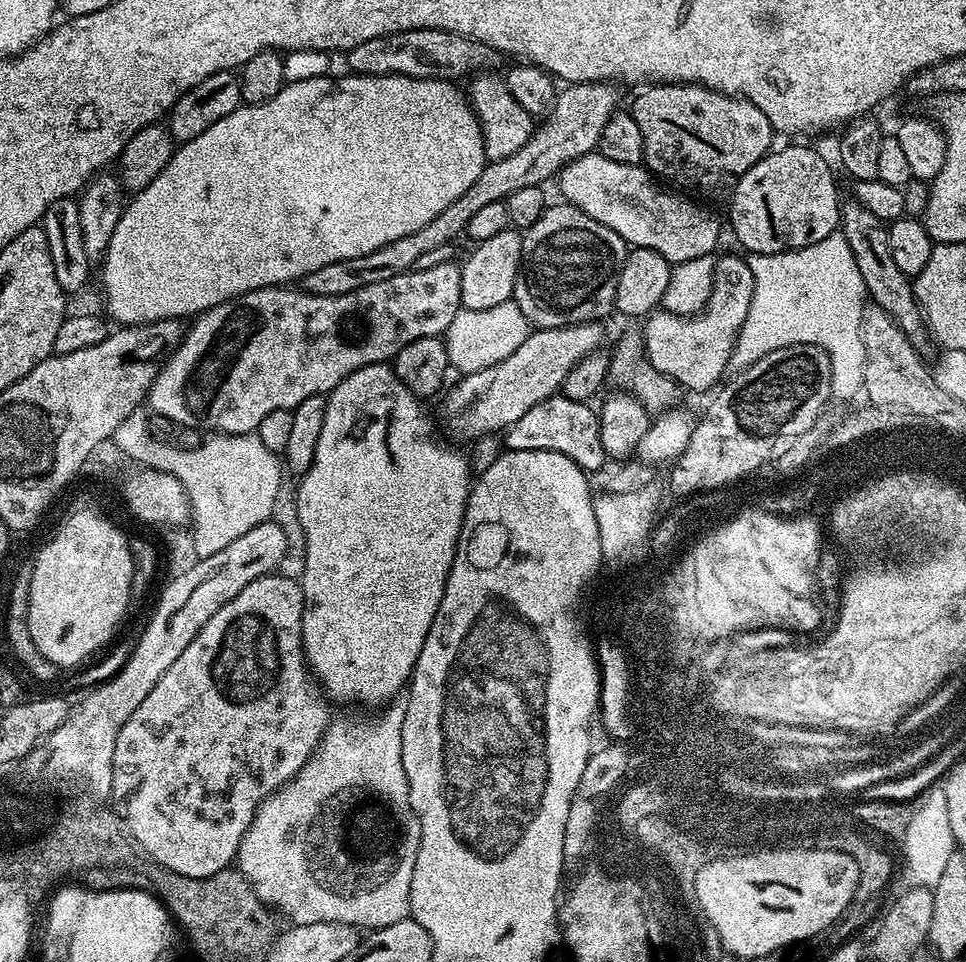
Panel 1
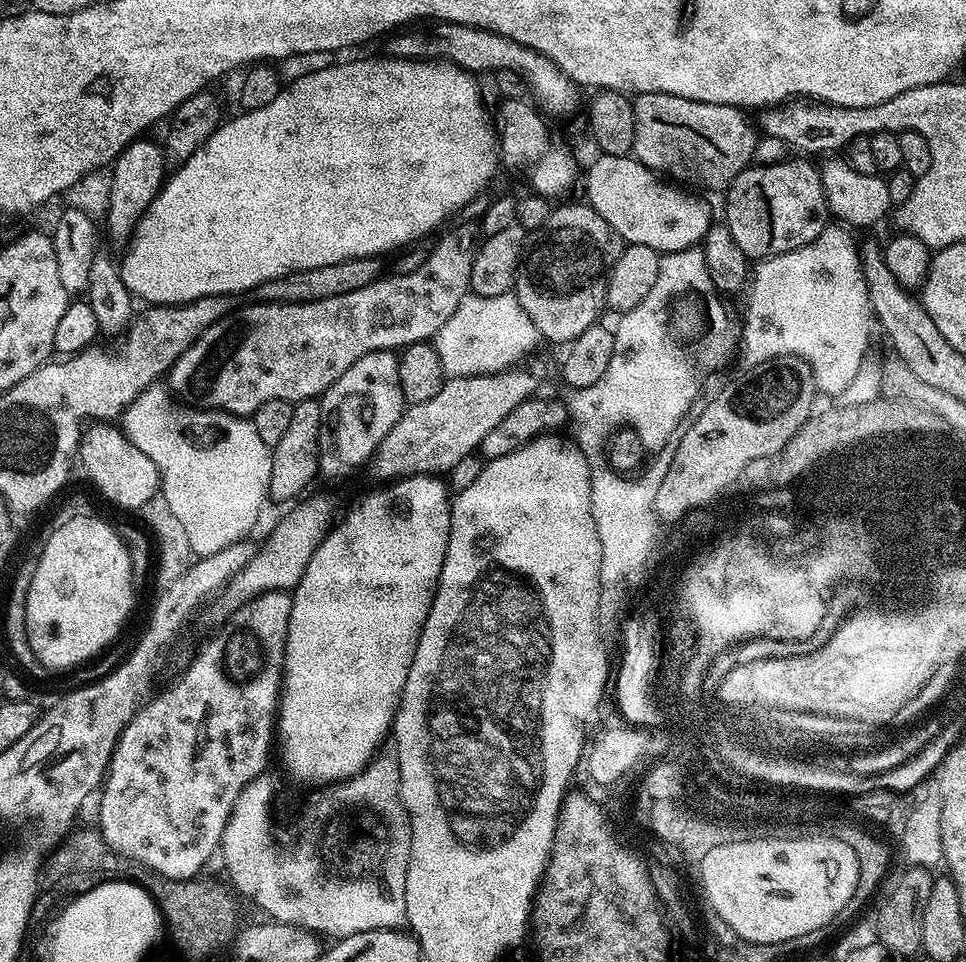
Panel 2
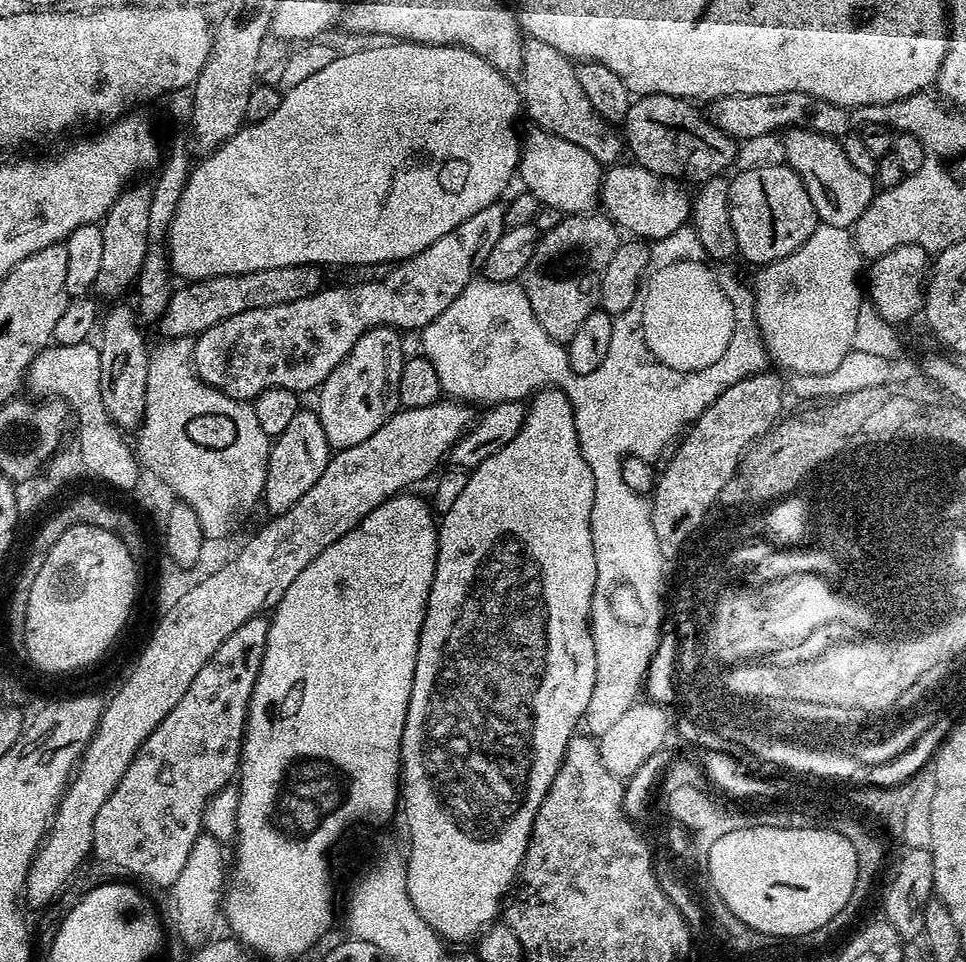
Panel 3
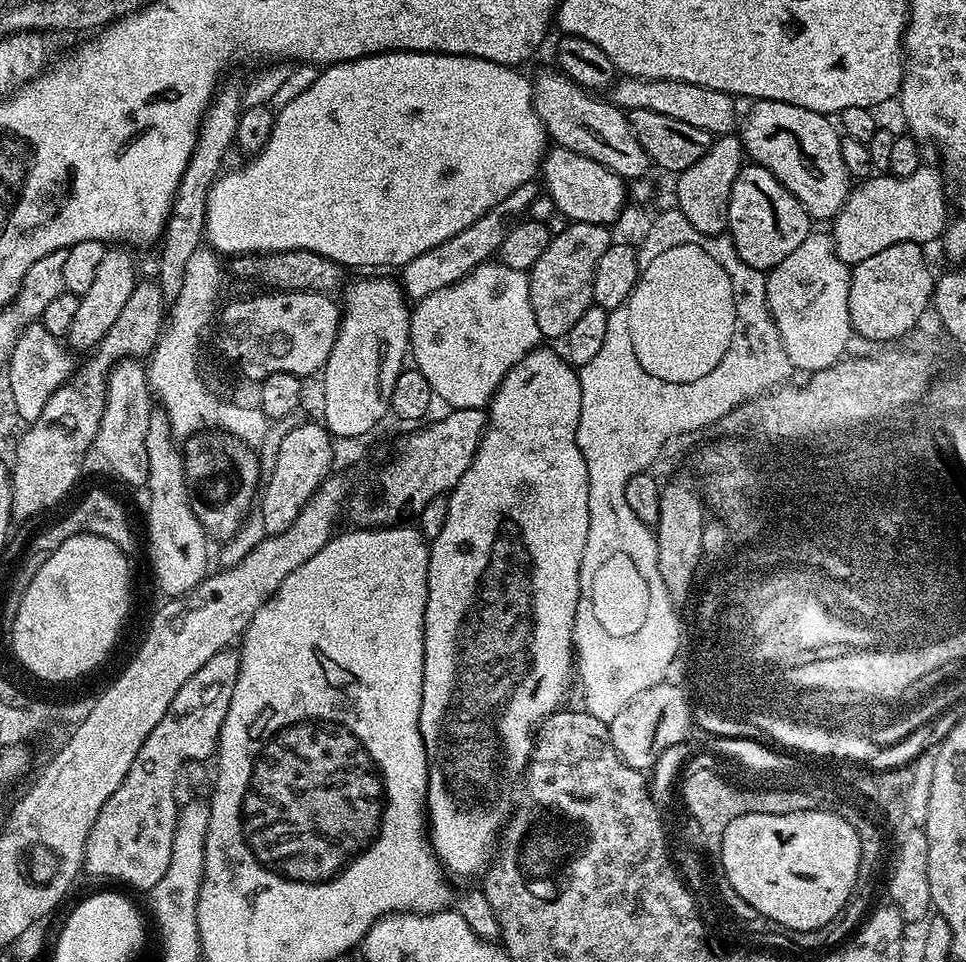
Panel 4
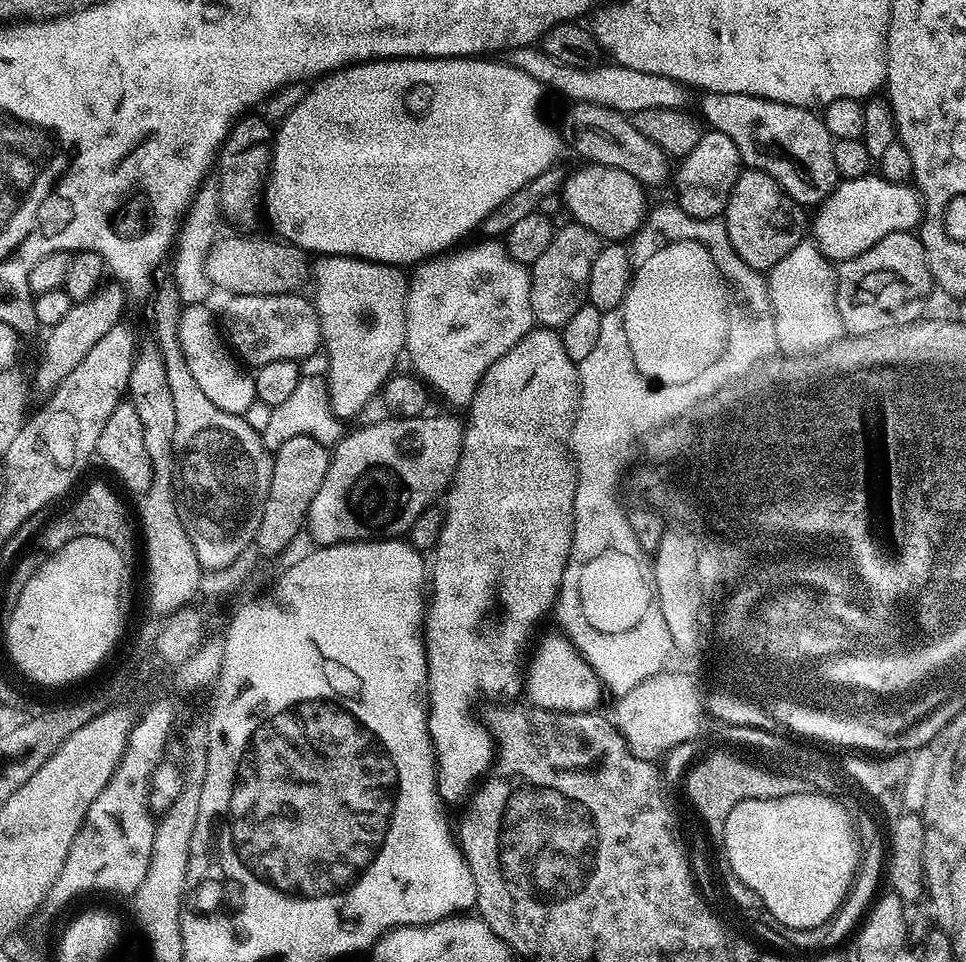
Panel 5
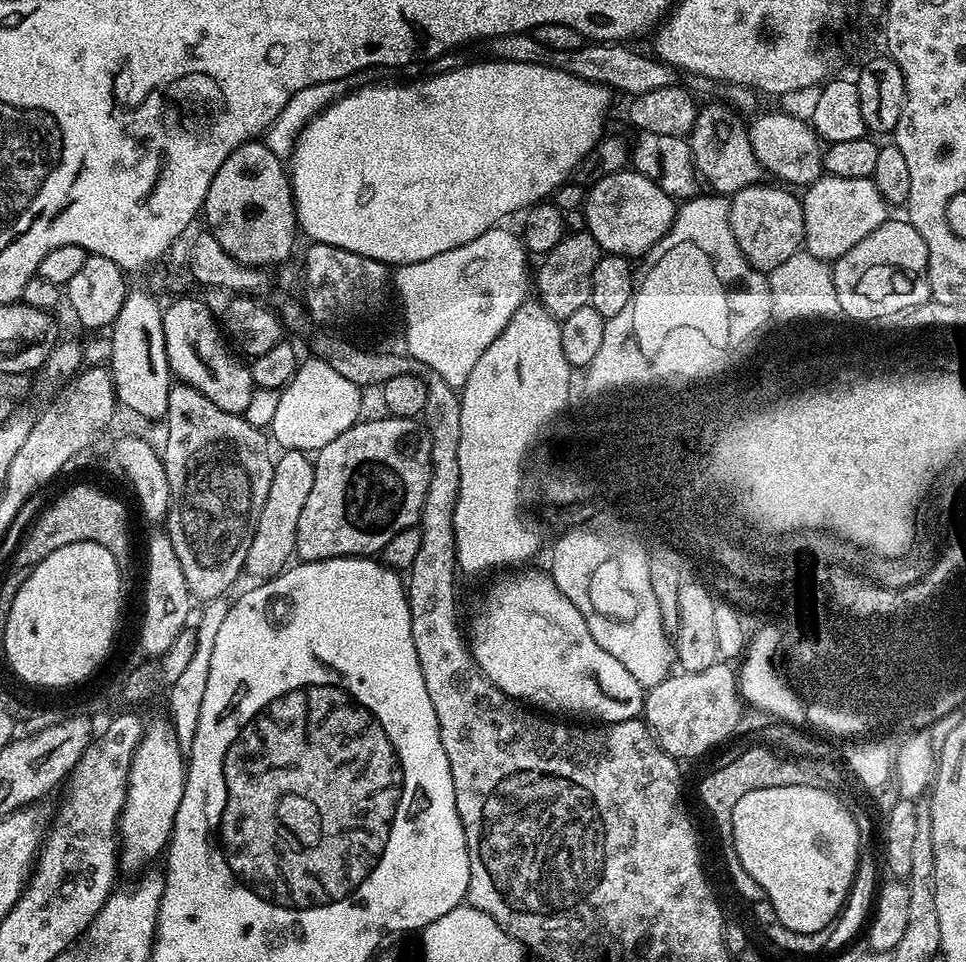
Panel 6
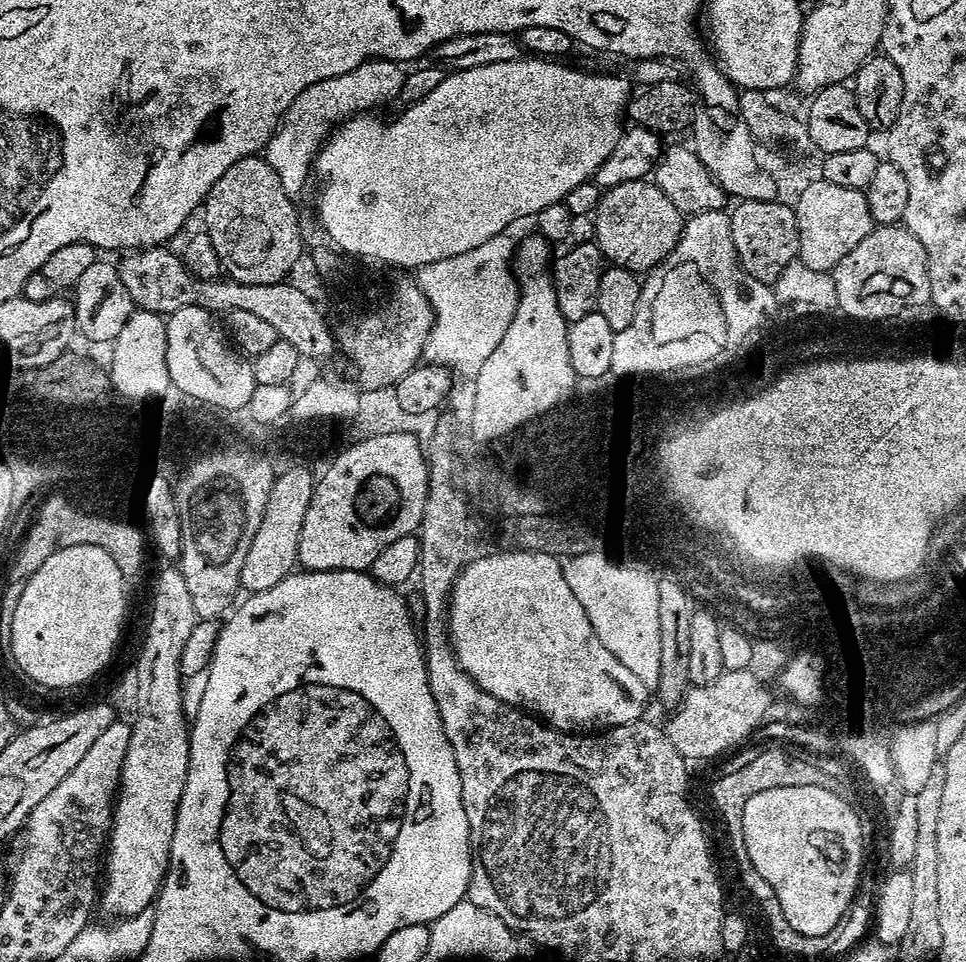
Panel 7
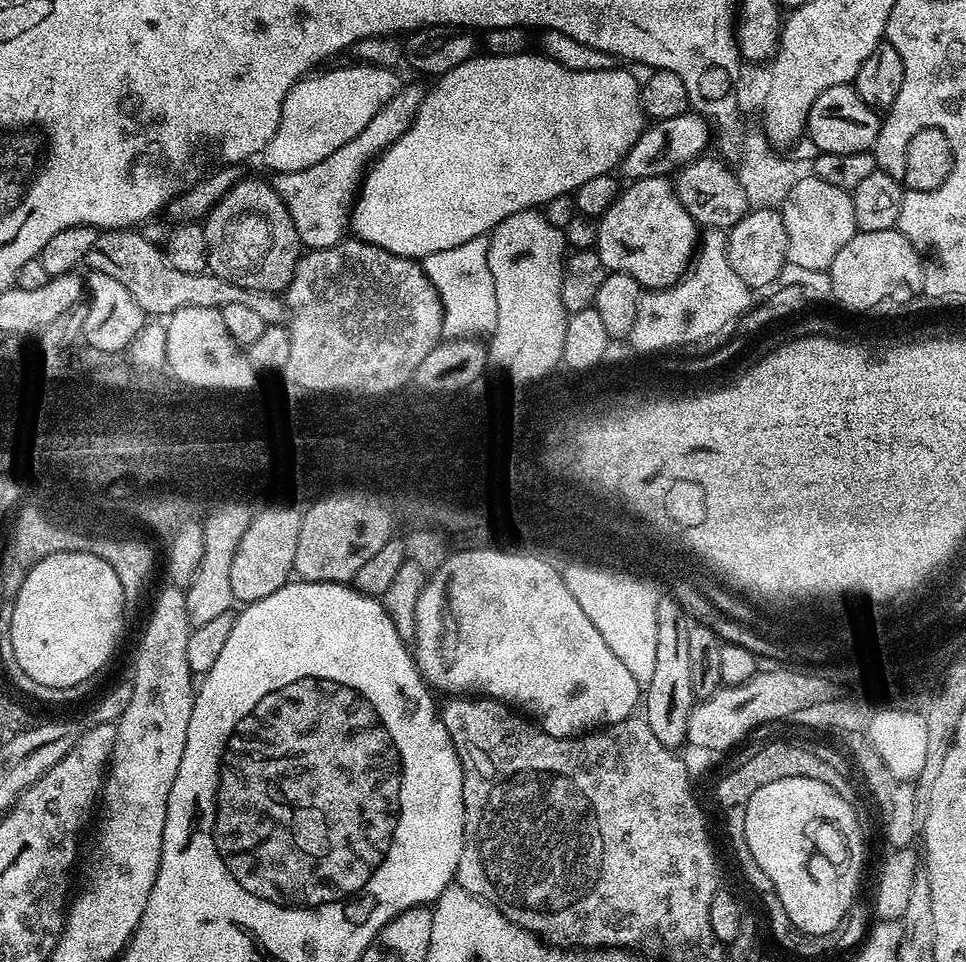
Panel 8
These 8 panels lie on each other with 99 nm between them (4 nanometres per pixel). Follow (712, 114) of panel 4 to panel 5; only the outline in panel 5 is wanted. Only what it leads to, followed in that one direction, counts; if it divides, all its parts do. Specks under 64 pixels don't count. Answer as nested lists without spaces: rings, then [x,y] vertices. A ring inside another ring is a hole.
[[[535,45],[507,48],[499,53],[498,59],[504,65],[522,70],[541,86],[550,90],[552,88],[573,103],[602,106],[628,116],[638,110],[677,108],[683,105],[683,87],[665,75],[646,74],[645,71],[630,70],[629,67],[617,64],[595,64],[591,68],[570,67],[550,58]]]

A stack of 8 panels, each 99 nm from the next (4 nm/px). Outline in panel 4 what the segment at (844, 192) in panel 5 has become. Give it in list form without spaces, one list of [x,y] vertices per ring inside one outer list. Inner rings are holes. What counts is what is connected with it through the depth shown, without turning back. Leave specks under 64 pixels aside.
[[[928,166],[916,171],[914,182],[895,185],[896,204],[844,204],[830,224],[830,235],[838,258],[849,266],[871,258],[898,242],[914,242],[928,246],[931,240],[939,241],[950,219],[950,204],[944,201],[944,180]]]

